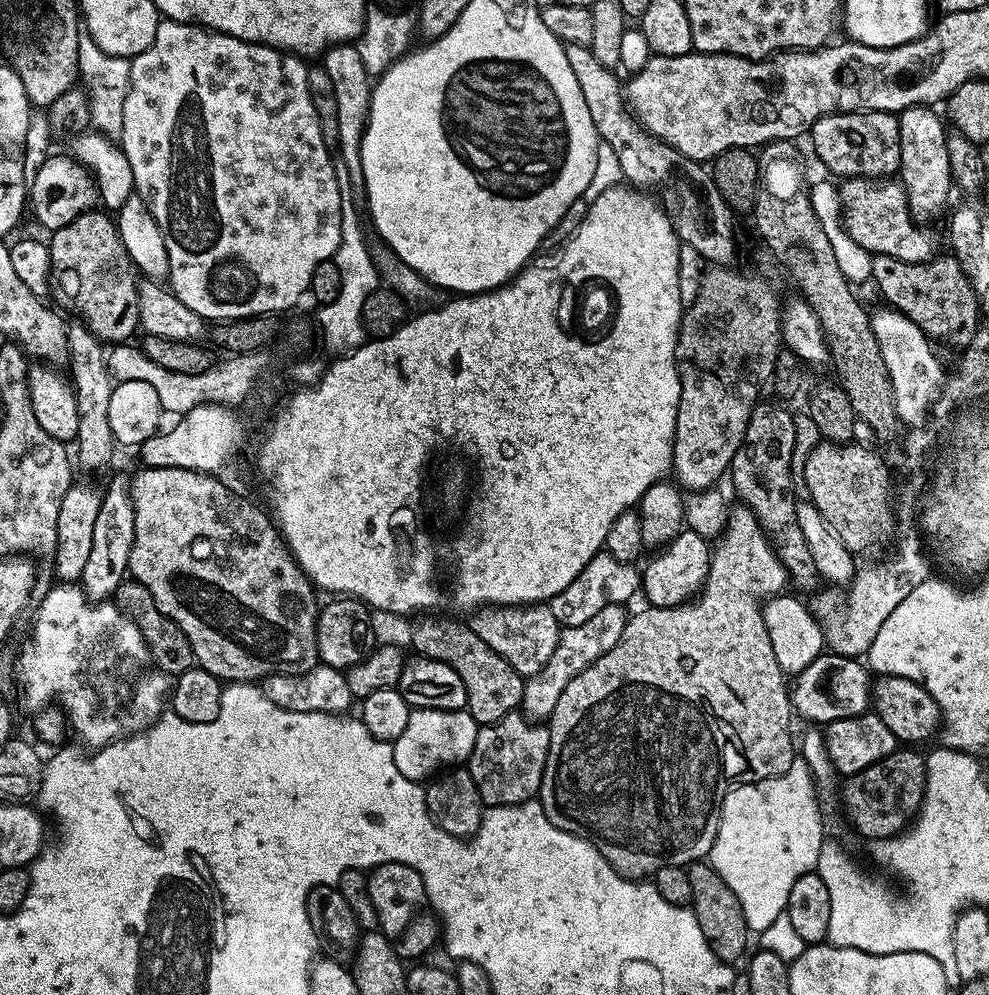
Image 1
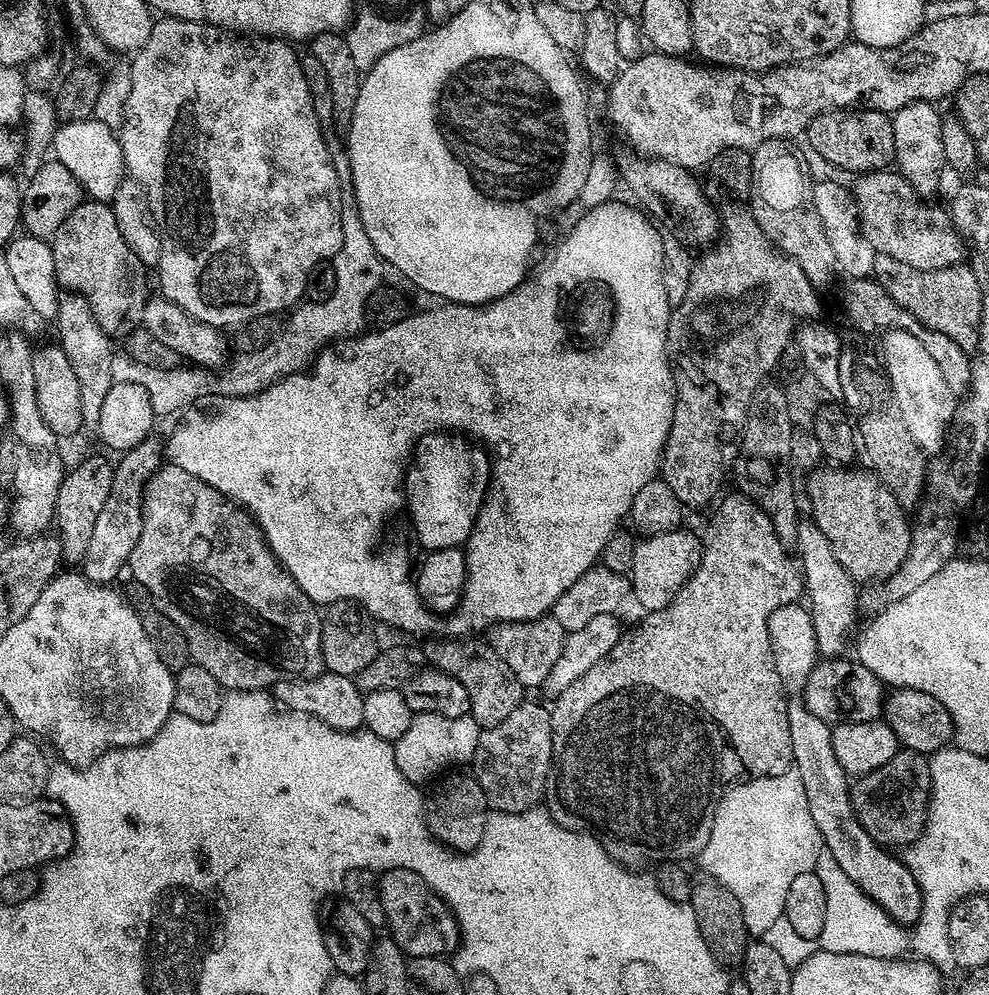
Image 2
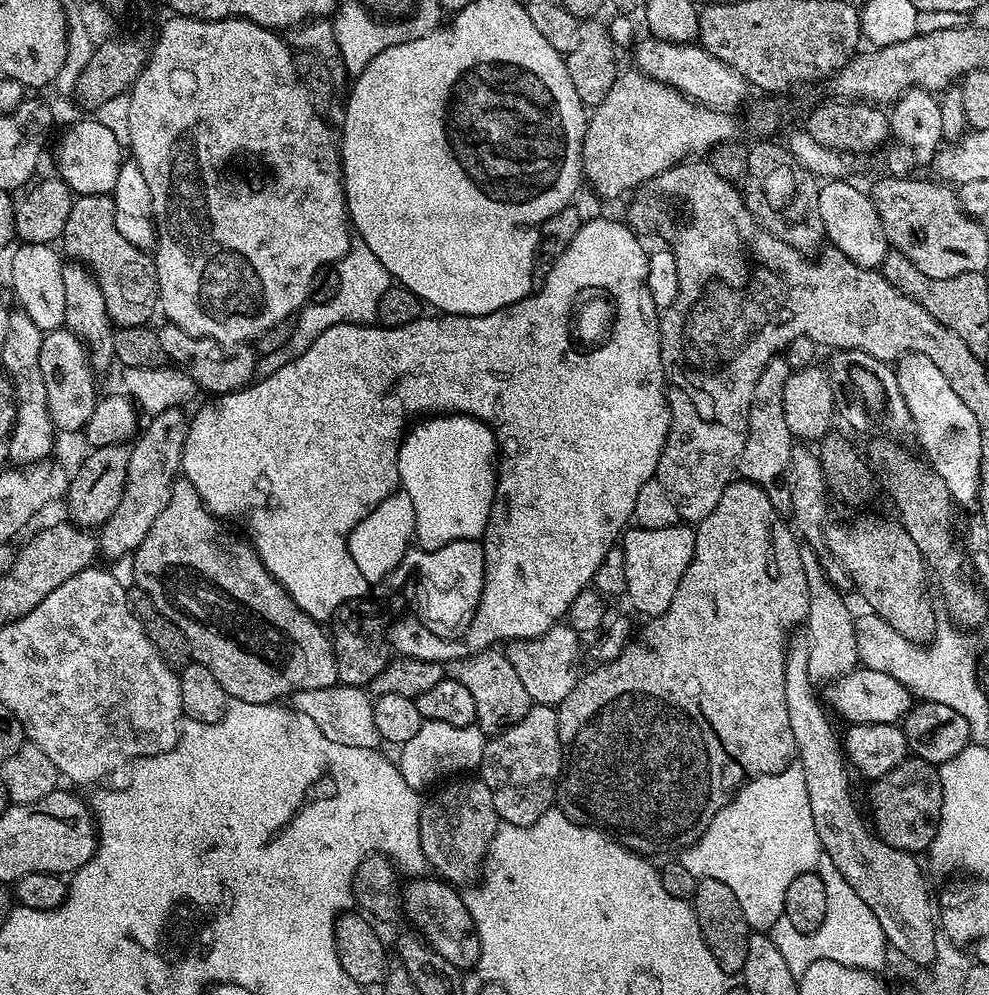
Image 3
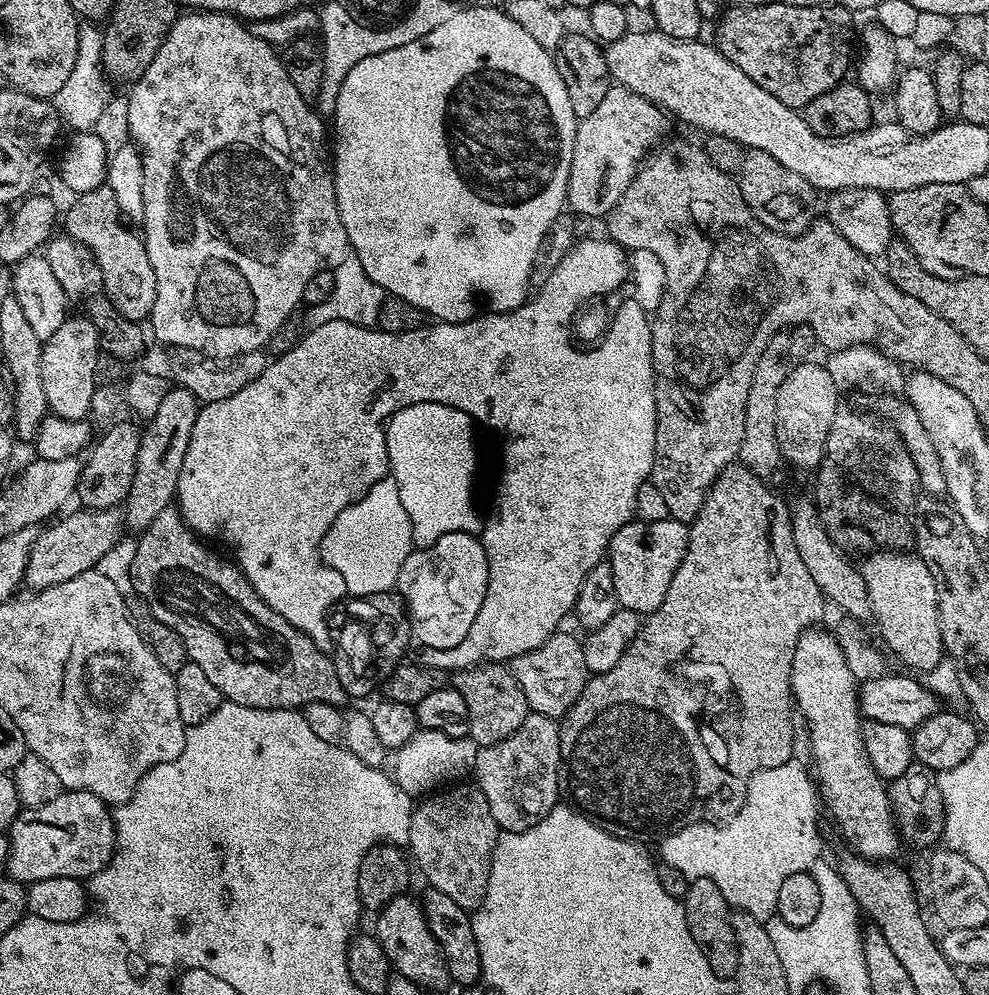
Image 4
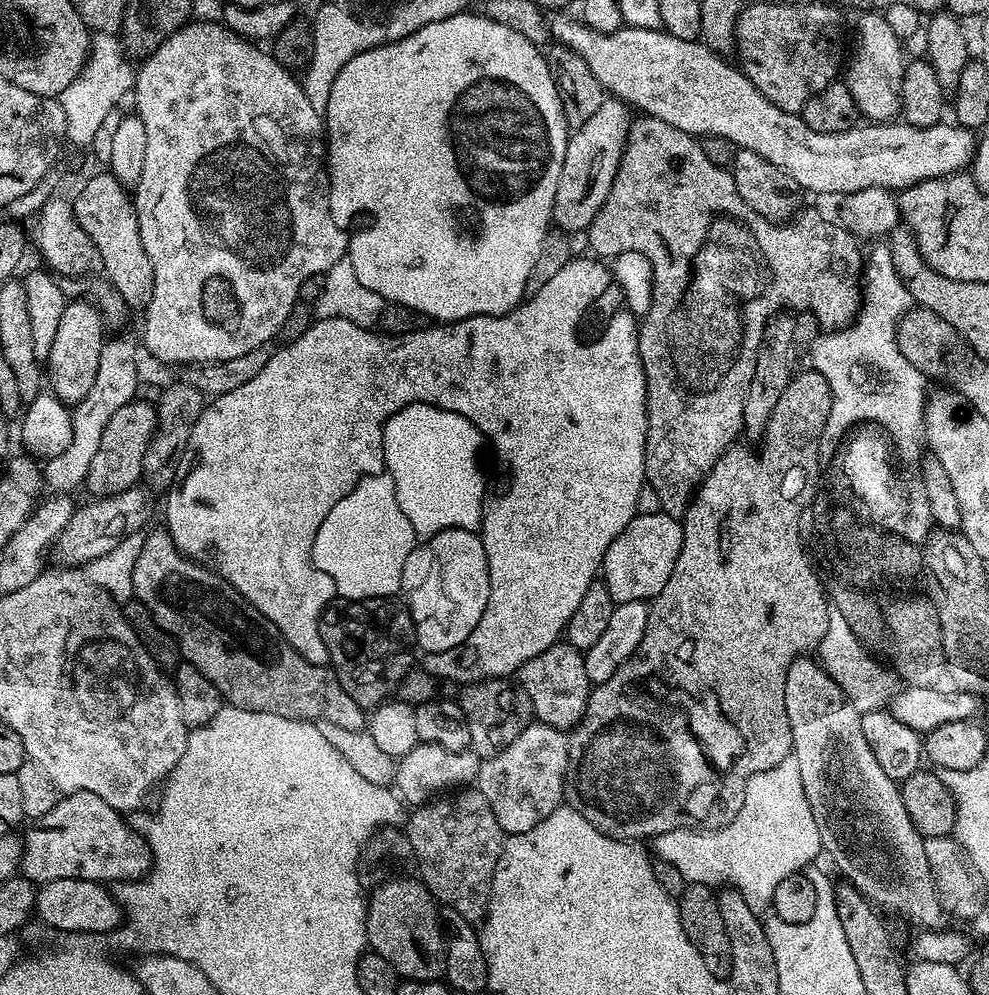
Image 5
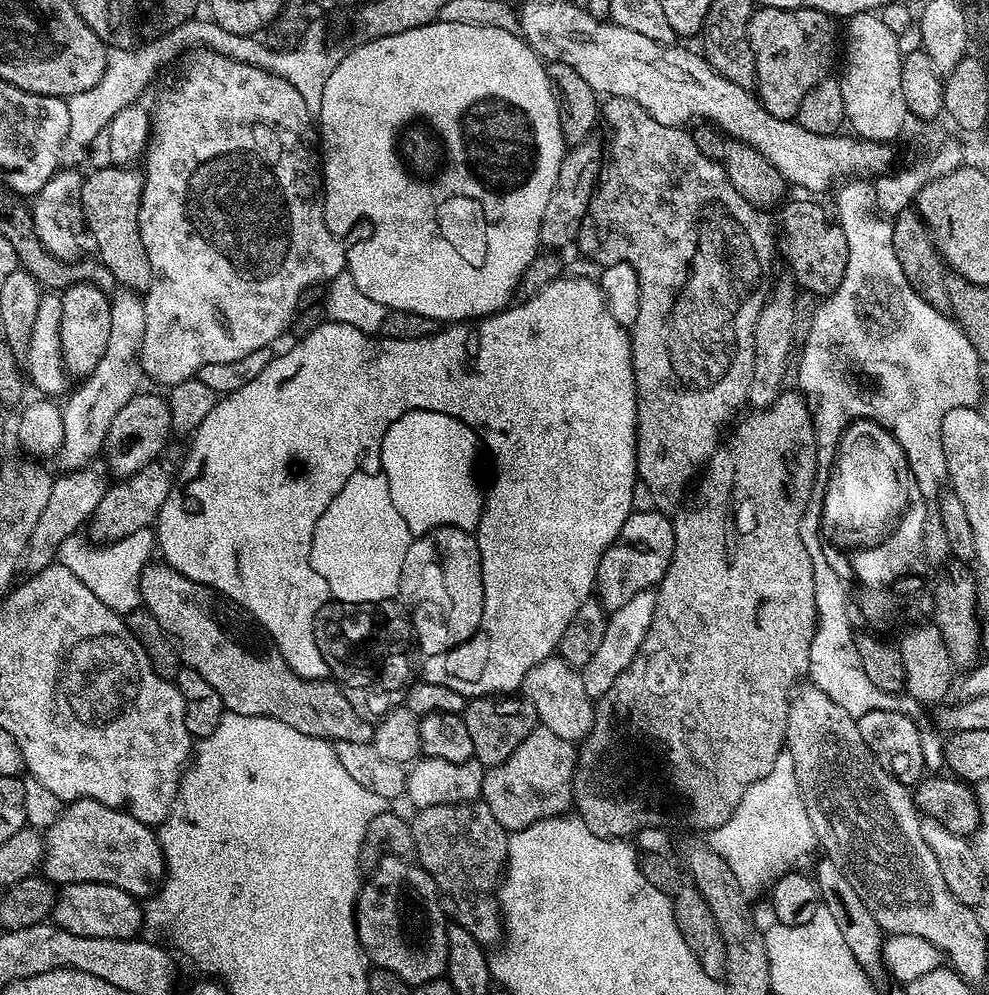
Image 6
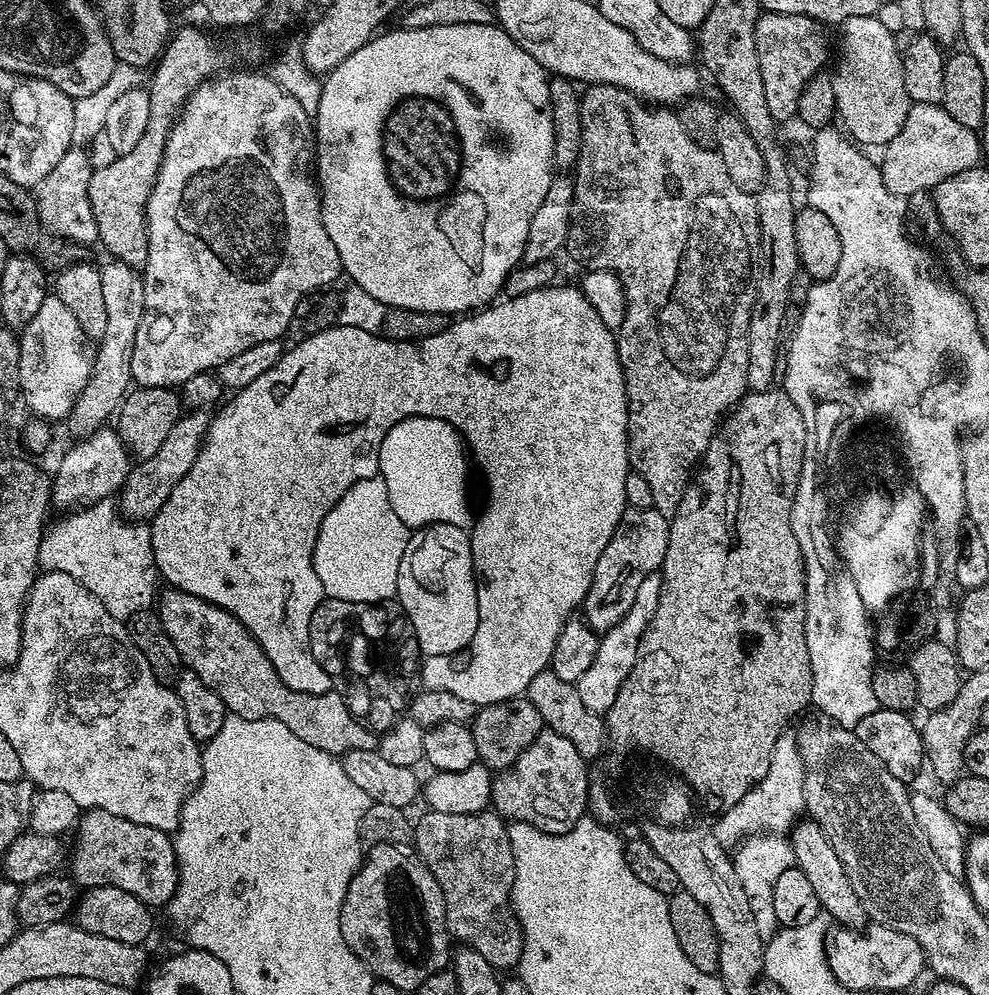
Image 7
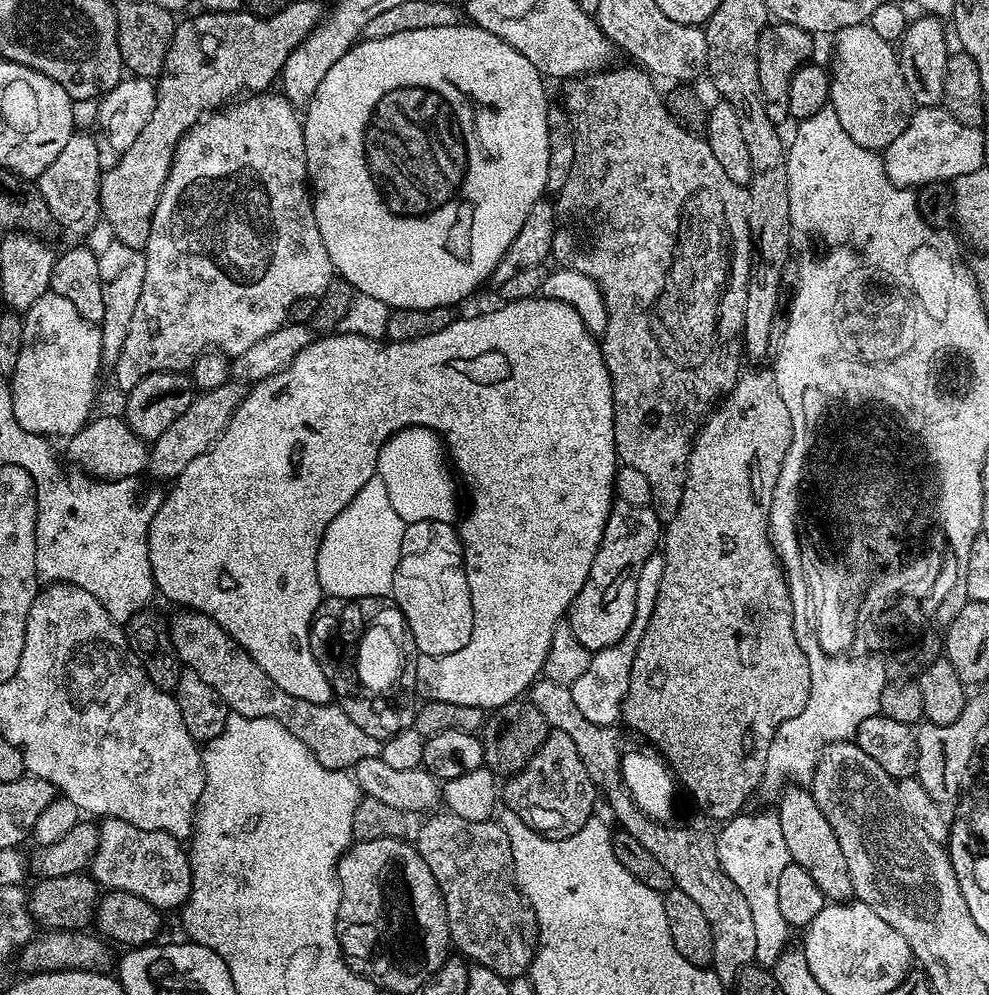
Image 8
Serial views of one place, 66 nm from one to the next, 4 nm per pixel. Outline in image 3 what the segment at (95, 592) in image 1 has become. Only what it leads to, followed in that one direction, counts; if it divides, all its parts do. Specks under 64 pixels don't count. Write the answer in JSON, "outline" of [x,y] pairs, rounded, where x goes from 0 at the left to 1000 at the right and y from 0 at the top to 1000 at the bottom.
{"outline":[[[181,409],[155,417],[150,431],[137,439],[138,447],[129,450],[126,488],[122,504],[104,528],[99,531],[99,555],[111,565],[118,565],[137,555],[138,550],[152,537],[152,529],[172,503],[174,487],[183,473],[184,452],[192,425],[191,419]]]}

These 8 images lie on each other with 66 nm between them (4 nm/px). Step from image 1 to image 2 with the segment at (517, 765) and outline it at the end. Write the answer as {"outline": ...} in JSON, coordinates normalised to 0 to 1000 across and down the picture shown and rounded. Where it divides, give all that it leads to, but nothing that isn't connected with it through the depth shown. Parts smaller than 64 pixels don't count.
{"outline":[[[523,707],[522,713],[512,718],[506,728],[486,735],[475,767],[476,775],[493,804],[494,813],[506,818],[525,818],[533,812],[543,811],[549,805],[550,795],[555,791],[560,776],[557,715],[553,711],[530,707]]]}

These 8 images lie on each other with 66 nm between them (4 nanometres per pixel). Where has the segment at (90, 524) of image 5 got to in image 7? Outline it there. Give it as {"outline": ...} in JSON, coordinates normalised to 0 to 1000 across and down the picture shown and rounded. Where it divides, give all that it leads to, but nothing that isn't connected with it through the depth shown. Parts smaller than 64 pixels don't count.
{"outline":[[[190,412],[172,432],[172,436],[165,441],[164,448],[158,456],[134,465],[129,474],[129,480],[119,495],[119,510],[121,518],[126,523],[134,525],[150,525],[157,519],[164,505],[172,501],[172,492],[188,480],[188,472],[196,468],[196,460],[202,455],[202,447],[206,444],[206,437],[210,434],[212,418],[206,412]]]}

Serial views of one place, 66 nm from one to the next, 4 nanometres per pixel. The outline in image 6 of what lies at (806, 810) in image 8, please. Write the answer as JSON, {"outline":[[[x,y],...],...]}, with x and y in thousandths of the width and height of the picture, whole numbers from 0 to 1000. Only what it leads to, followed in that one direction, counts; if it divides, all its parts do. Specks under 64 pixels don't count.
{"outline":[[[829,862],[829,865],[826,866],[823,883],[829,895],[831,912],[839,915],[839,919],[843,919],[843,927],[847,927],[847,935],[851,939],[855,951],[859,951],[859,959],[863,959],[870,974],[880,983],[887,983],[886,981],[890,980],[893,982],[896,977],[894,971],[896,938],[893,933],[888,931],[884,919],[880,919],[876,907],[872,907],[872,903],[868,903],[868,894],[863,894],[863,890],[859,890],[855,878],[851,878],[849,871],[836,862]]]}

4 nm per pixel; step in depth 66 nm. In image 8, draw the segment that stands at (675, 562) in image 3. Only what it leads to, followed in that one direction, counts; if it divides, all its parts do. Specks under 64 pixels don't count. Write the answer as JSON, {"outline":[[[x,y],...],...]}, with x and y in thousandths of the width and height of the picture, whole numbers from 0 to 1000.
{"outline":[[[626,502],[620,506],[597,577],[574,610],[572,620],[572,626],[580,633],[580,641],[584,641],[595,655],[621,649],[621,645],[625,645],[637,631],[641,621],[641,601],[645,597],[645,577],[649,577],[653,561],[661,558],[668,543],[669,525],[658,509],[646,511]]]}

